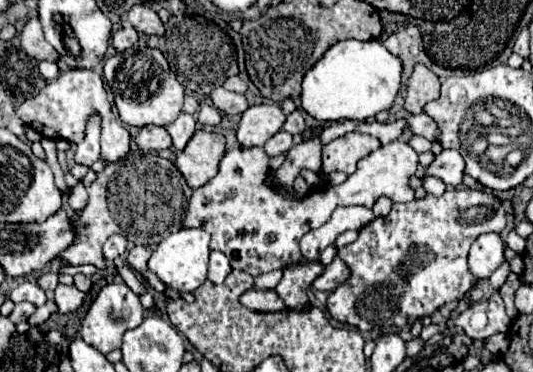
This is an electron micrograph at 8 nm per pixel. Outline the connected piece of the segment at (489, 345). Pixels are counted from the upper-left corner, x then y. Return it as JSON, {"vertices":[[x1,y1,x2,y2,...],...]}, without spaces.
{"vertices":[[495,334,491,338,487,338,485,342,485,348,497,356,501,356,507,348,509,348,509,340,507,340,507,334]]}

